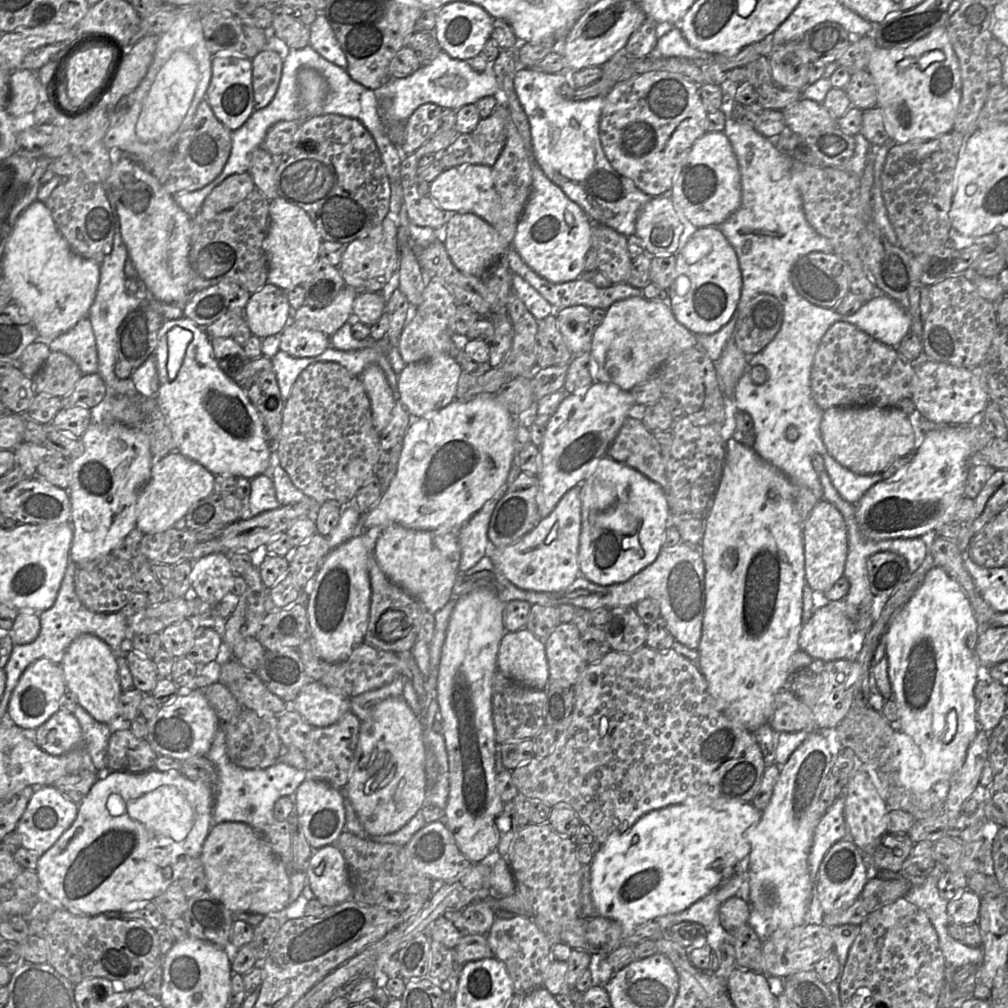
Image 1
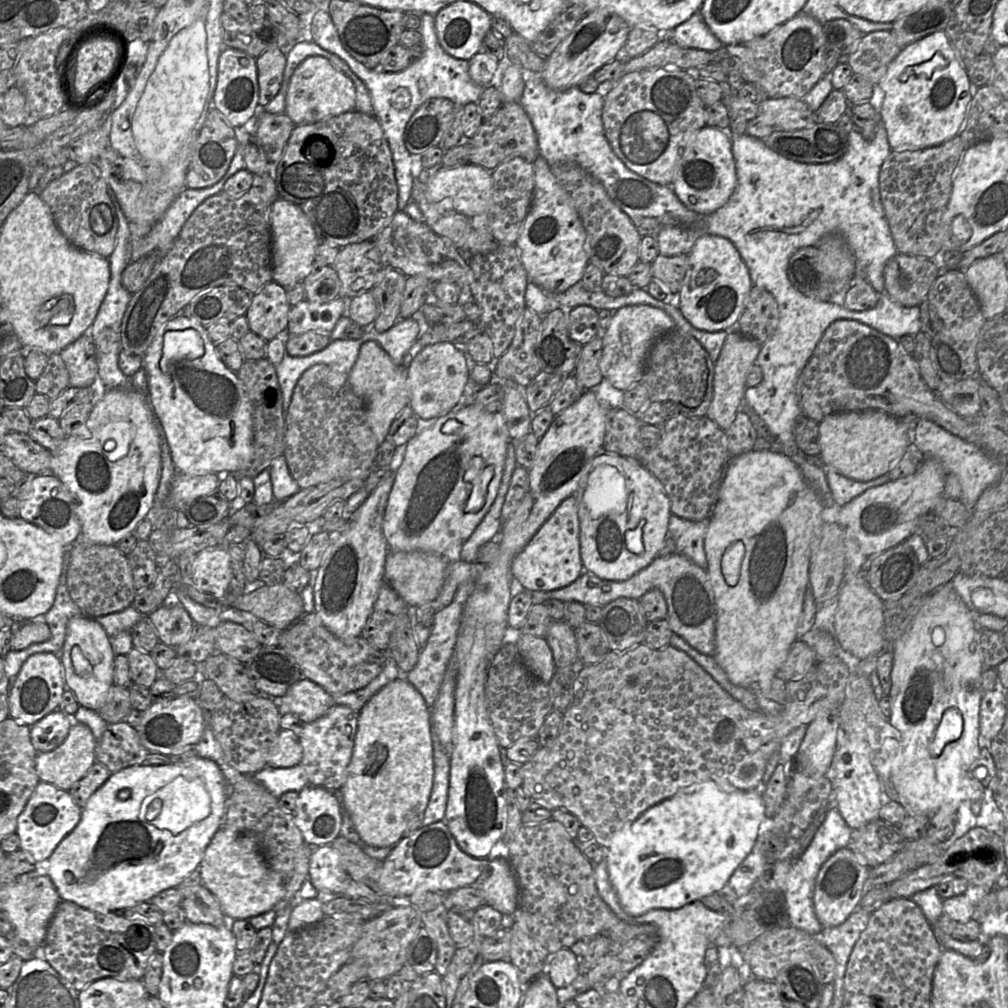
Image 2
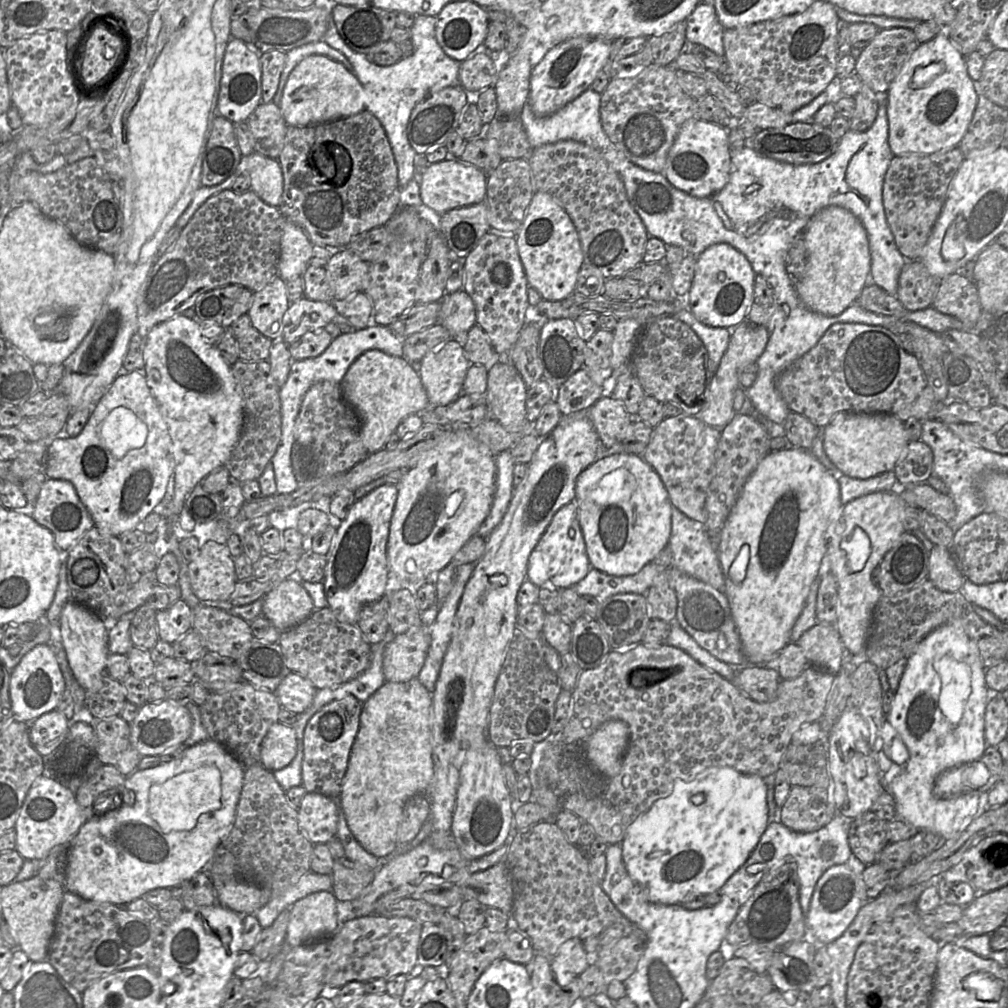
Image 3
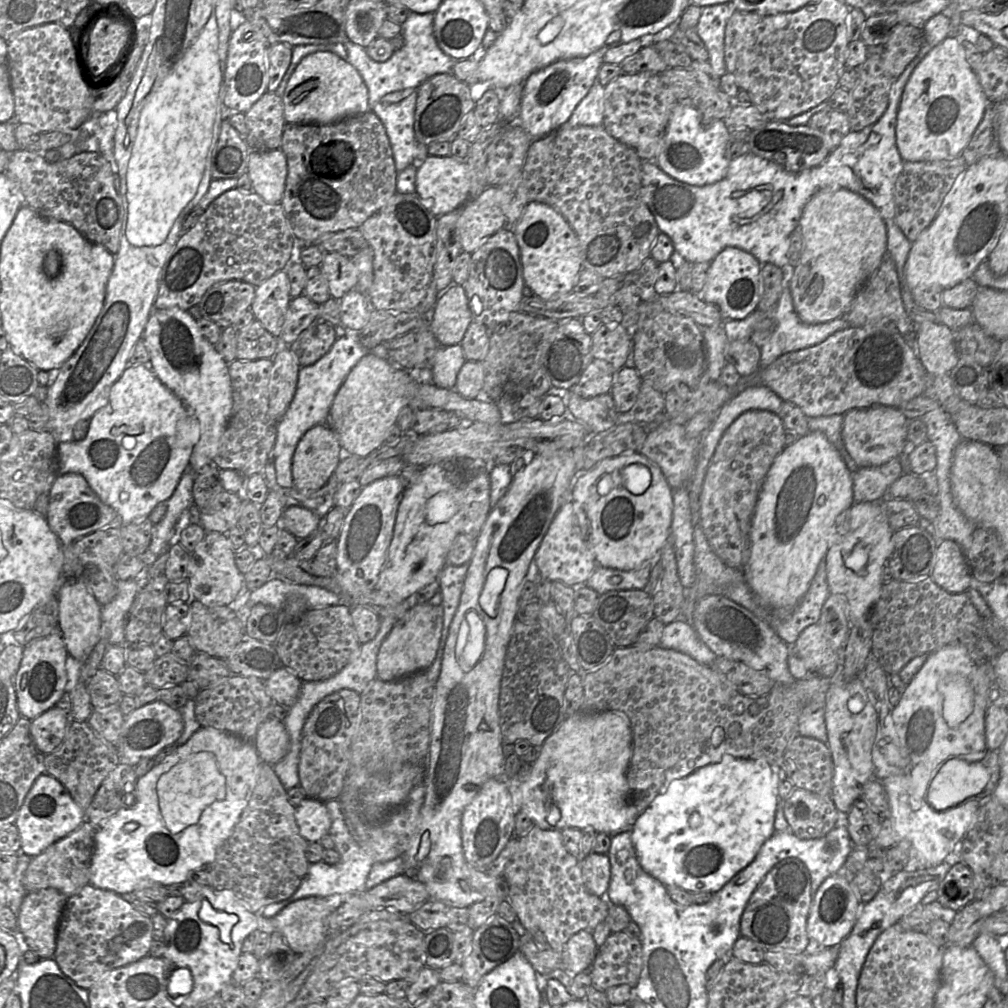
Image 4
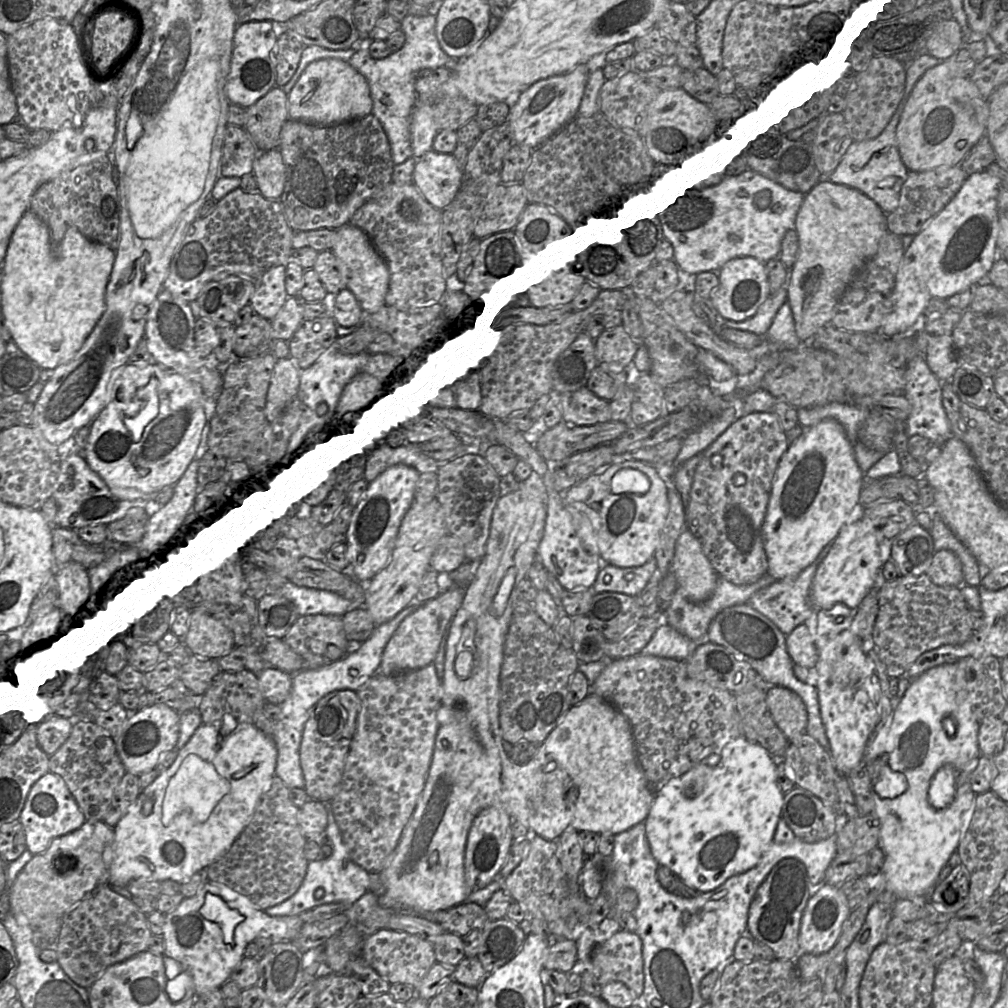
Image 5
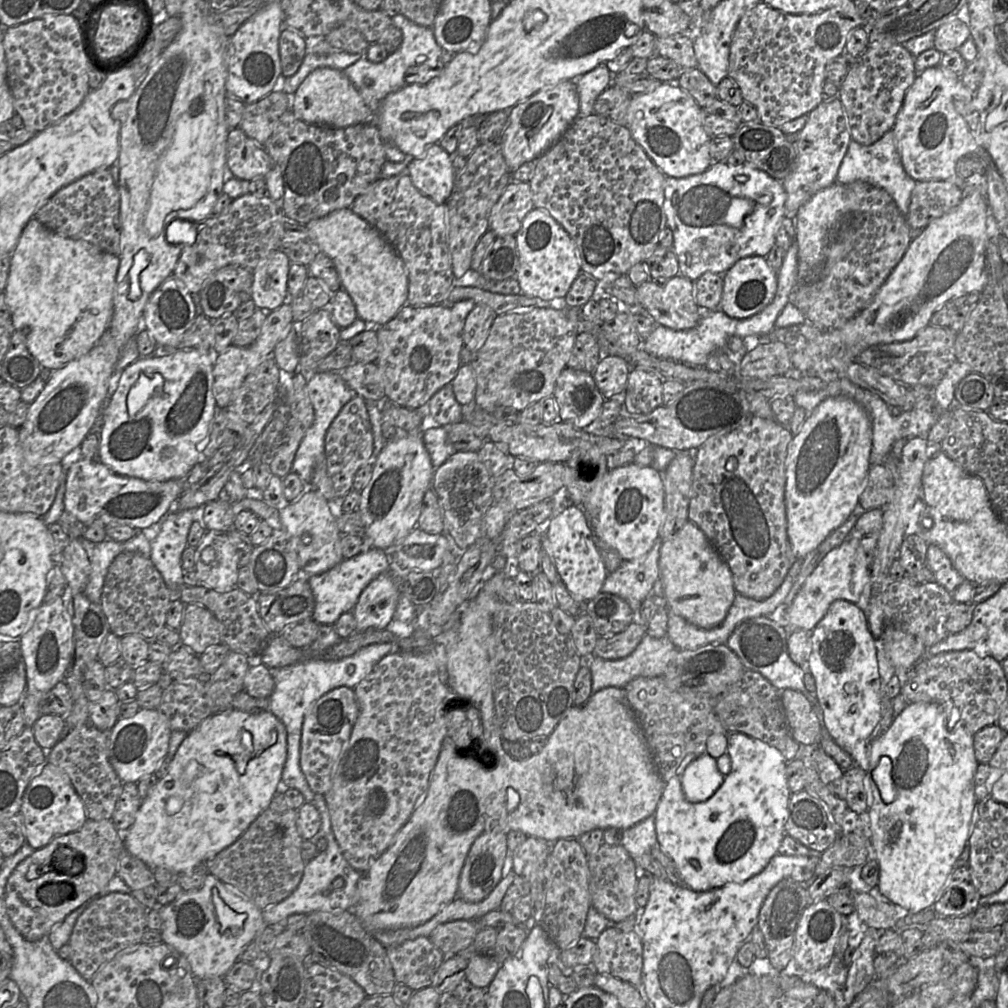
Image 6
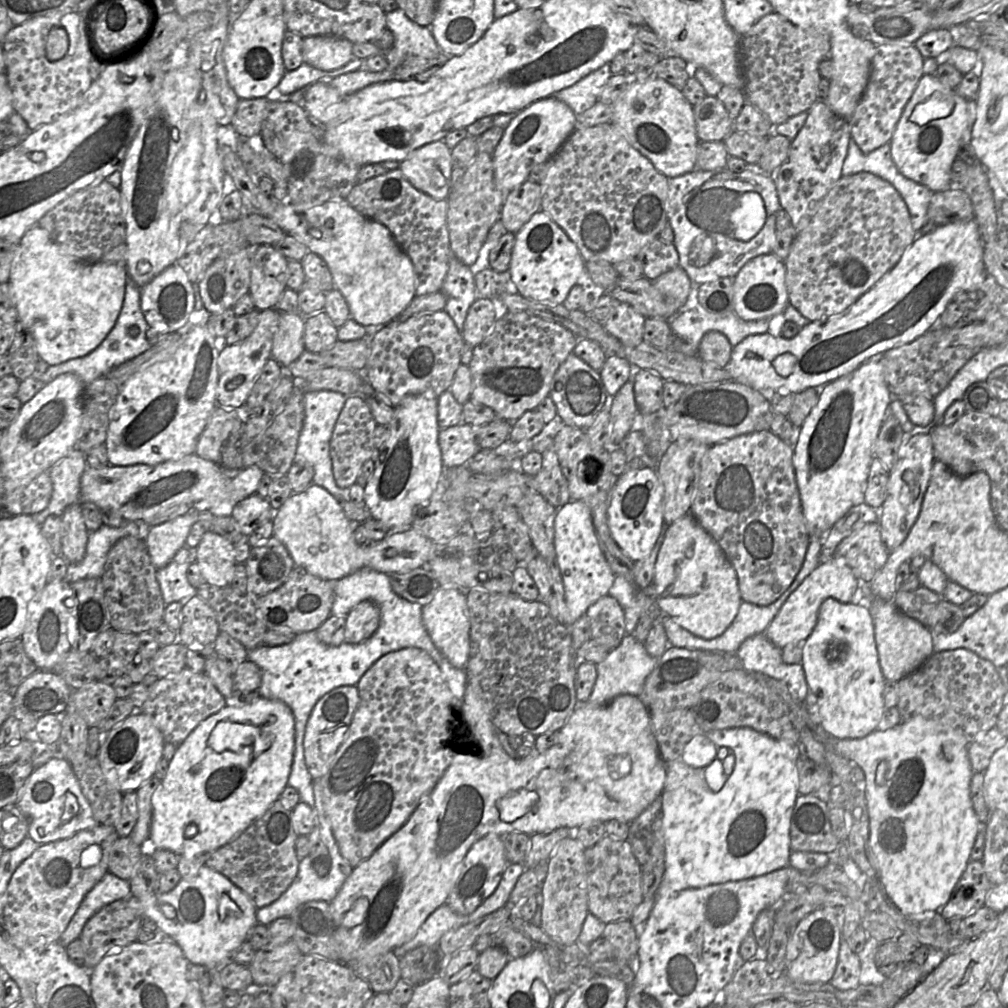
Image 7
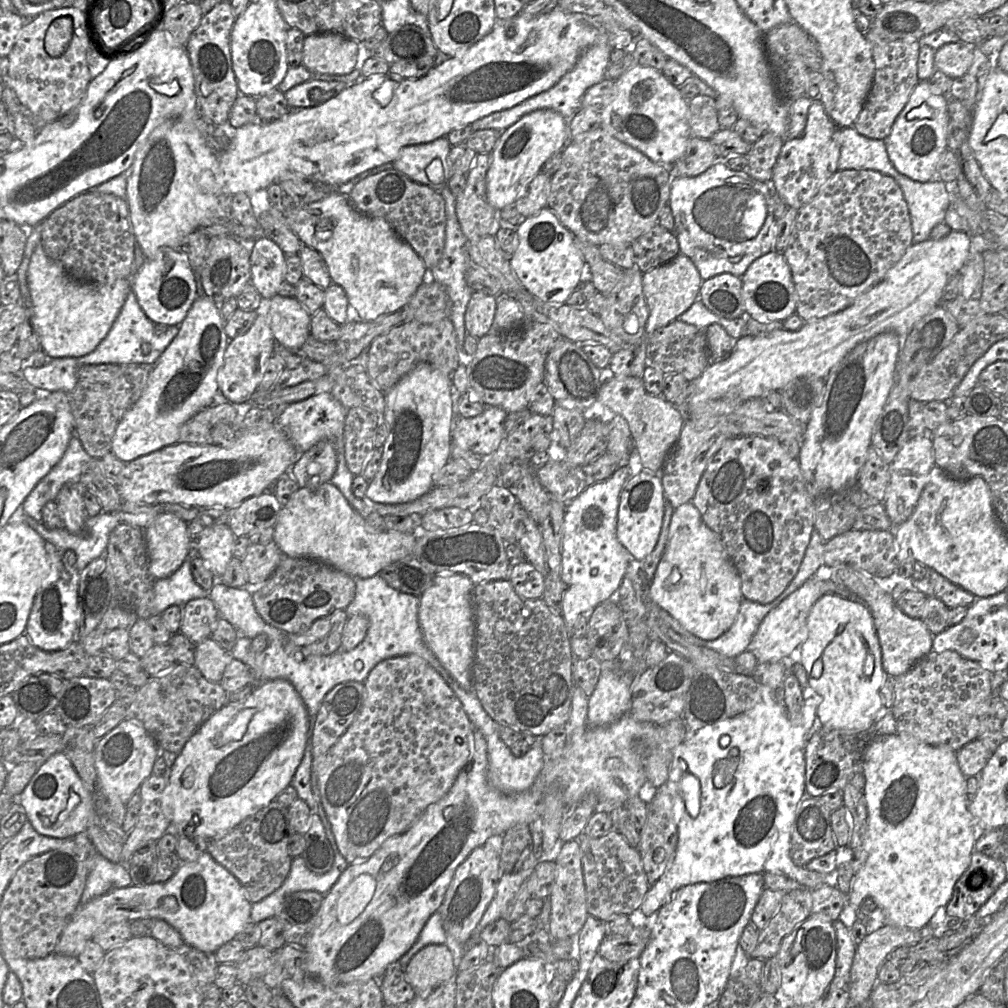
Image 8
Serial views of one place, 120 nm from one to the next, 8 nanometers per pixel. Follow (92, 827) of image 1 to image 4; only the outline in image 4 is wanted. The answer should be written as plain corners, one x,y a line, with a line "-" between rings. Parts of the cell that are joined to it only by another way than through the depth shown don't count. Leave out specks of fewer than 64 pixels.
200,727
184,745
137,778
132,806
119,809
96,827
90,885
122,895
150,886
184,883
194,871
206,868
232,835
247,807
261,763
253,742
213,727

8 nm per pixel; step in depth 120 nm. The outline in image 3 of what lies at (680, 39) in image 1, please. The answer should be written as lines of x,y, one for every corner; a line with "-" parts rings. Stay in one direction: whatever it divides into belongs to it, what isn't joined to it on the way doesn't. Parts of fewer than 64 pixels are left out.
700,2
685,21
685,37
688,44
702,45
718,56
724,57
725,29
718,21
711,2

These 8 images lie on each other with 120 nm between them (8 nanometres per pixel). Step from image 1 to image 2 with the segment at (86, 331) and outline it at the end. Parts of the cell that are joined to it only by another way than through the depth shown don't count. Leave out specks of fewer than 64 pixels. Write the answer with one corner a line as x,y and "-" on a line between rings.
89,333
80,336
59,354
69,373
69,386
89,387
96,381
95,345

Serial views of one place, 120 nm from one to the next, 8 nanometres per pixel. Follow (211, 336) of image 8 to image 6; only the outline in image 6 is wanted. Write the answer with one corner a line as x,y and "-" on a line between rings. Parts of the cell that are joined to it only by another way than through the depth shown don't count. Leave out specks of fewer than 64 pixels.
167,349
161,356
140,357
126,368
124,368
113,380
115,389
106,399
102,409
102,415
99,421
98,436
98,461
105,465
112,472
128,477
134,477
145,481
168,481
184,479
193,466
198,462
204,443
207,440
209,427
216,411
216,404
213,396
213,365
214,357
217,353
212,350
197,349

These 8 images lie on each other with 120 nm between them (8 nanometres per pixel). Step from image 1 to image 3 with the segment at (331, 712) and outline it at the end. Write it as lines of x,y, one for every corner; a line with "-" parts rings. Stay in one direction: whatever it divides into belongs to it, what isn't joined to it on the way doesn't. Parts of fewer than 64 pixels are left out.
291,672
273,693
278,698
281,708
301,714
311,706
316,692
317,688
309,680

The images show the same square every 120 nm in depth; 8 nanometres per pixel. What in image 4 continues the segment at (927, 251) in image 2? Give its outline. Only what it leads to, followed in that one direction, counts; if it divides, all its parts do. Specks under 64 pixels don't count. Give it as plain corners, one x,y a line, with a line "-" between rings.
961,155
948,160
904,162
894,187
894,221
910,242
932,223
944,198
966,167

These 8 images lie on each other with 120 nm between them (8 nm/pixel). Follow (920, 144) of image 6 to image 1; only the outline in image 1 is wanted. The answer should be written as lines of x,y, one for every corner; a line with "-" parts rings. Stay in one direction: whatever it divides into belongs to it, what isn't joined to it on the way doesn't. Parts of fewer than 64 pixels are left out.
940,27
906,47
876,47
867,70
877,88
877,106
884,116
884,126
892,144
926,141
953,130
961,99
961,72
946,27

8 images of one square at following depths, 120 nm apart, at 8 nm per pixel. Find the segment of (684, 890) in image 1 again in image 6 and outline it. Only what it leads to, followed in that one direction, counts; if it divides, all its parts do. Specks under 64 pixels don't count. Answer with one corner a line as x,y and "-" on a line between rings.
739,732
727,734
727,751
731,771
722,785
706,801
688,802
682,790
680,775
671,777
654,813
657,844
671,859
685,886
696,892
720,888
727,883
743,883
759,874
778,853
786,835
785,825
791,791
786,778
787,761
779,750

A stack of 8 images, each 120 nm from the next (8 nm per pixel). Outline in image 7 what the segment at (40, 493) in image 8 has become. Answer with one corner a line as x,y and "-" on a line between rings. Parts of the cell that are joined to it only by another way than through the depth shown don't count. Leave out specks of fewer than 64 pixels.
73,448
50,468
52,495
44,510
31,515
35,522
41,525
49,515
61,516
68,506
80,503
80,480
86,467
85,454

